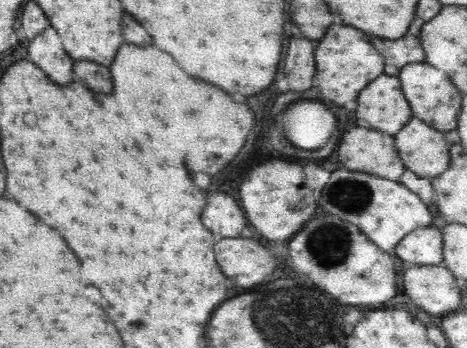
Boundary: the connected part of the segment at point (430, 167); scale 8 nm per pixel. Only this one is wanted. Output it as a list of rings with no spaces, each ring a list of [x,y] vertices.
[[[413,116],[396,134],[395,147],[405,169],[431,179],[448,168],[449,145],[444,132]]]

